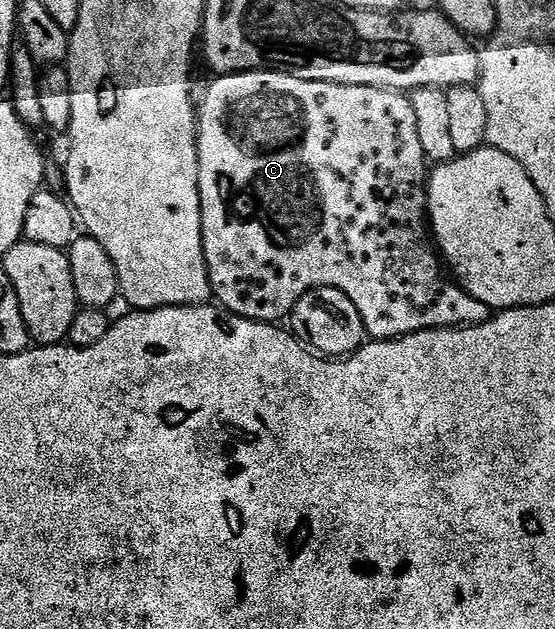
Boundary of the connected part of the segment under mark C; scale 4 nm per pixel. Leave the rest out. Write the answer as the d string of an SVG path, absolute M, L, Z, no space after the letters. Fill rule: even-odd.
M268 71L226 73L214 76L212 79L214 81L210 83L209 90L205 93L205 103L202 106L200 104L199 107L197 146L199 147L199 195L201 196L201 222L203 223L203 251L207 259L213 296L219 302L220 308L252 321L281 323L284 317L286 320L292 314L295 303L299 303L299 299L303 295L307 295L307 291L312 289L338 289L343 291L343 295L347 295L347 299L351 299L351 303L355 303L355 311L359 311L359 315L363 319L365 332L374 341L393 341L397 337L406 337L424 329L456 329L466 325L481 325L484 321L489 320L491 311L488 307L483 303L479 303L479 299L467 295L467 291L461 288L456 280L447 276L446 270L443 268L442 258L439 256L439 250L431 236L431 230L427 224L427 210L429 208L427 162L423 147L419 144L419 130L415 123L415 107L412 100L404 92L395 89L380 89L379 87L363 87L362 85L340 85L339 83L327 83L326 81L304 81L303 79L295 79L286 73L270 73Z

